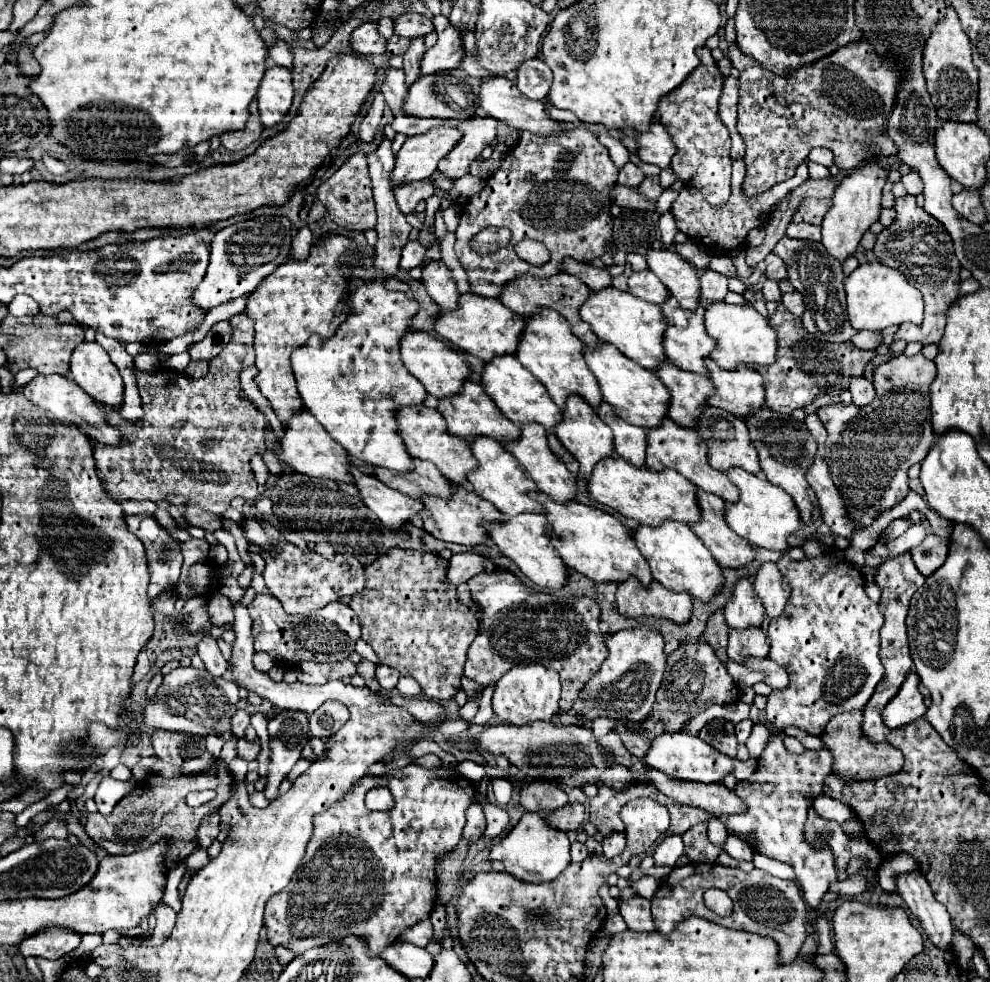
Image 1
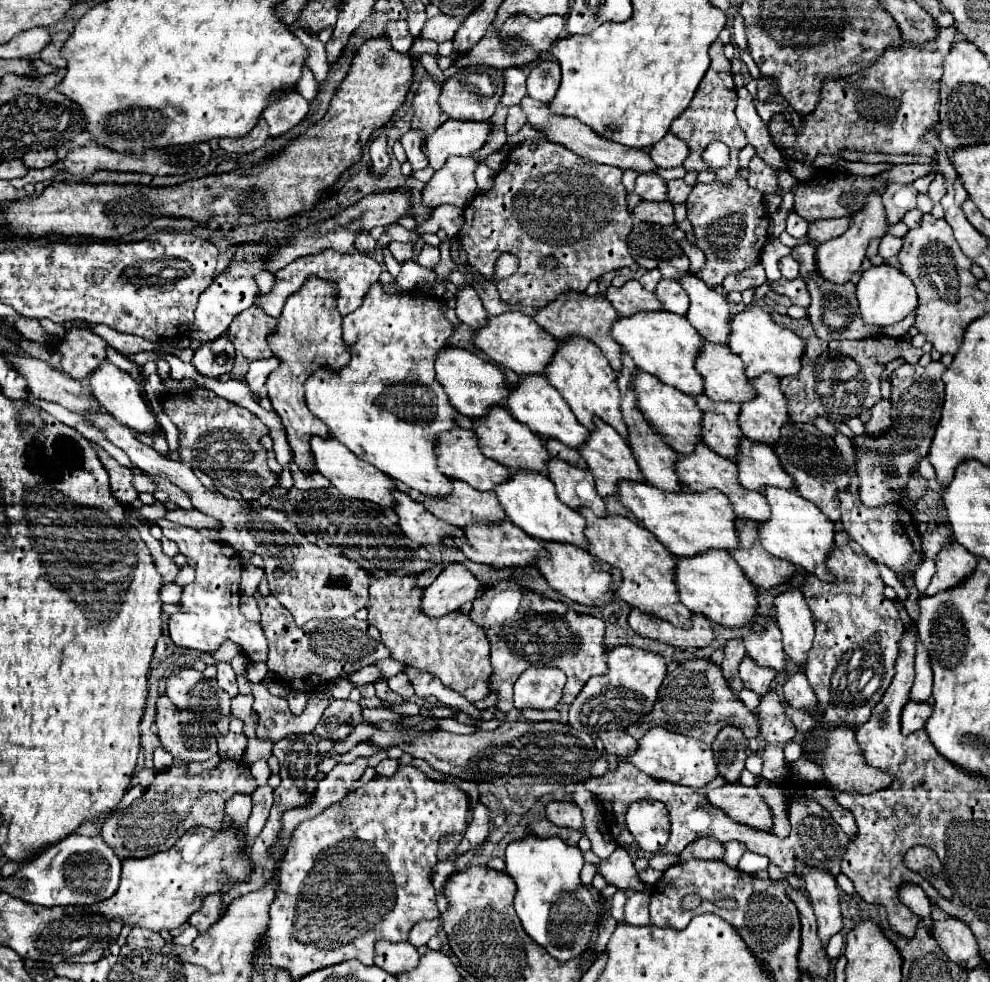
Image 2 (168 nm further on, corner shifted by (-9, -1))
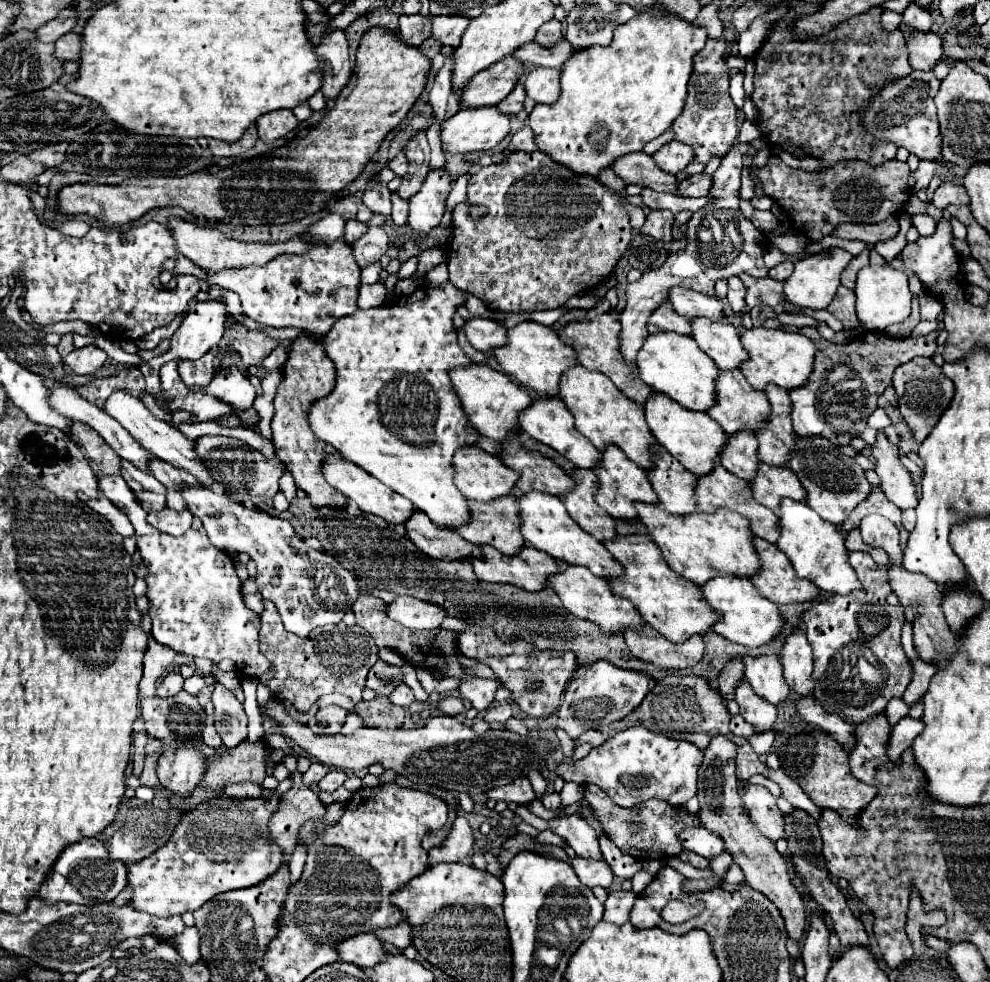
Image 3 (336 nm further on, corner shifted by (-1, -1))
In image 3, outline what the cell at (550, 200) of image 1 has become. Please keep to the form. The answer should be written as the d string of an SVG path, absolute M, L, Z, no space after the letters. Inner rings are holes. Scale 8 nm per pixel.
M510 152L506 156L506 160L498 162L498 164L490 164L480 168L478 172L474 172L470 176L468 182L468 200L460 202L454 210L452 210L452 226L454 226L454 238L452 244L446 252L446 264L448 264L448 272L450 272L450 282L462 290L468 292L476 298L480 298L490 310L498 310L498 312L534 312L534 310L552 310L552 308L560 308L568 298L588 292L590 288L602 284L614 270L616 262L622 258L622 254L628 250L630 242L632 242L632 226L630 226L630 214L624 208L624 204L620 202L620 196L616 196L614 190L606 188L604 184L600 184L596 178L580 178L576 174L570 174L568 168L552 162L552 158L546 158L544 154L536 152ZM468 204L484 204L488 208L488 214L482 220L472 220L468 216Z

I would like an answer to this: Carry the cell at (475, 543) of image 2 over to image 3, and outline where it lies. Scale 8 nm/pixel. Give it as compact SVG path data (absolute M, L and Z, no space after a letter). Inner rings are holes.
M482 546L486 560L472 562L474 572L484 582L512 584L528 592L540 592L548 578L558 574L558 560L534 548L522 548L518 556L504 556L496 548Z

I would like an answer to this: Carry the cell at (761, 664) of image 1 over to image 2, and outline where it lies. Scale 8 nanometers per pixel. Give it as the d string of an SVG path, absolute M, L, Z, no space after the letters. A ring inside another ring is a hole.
M802 672L788 674L786 680L782 682L782 692L784 692L784 700L794 708L804 708L814 716L820 716L816 710L816 696Z

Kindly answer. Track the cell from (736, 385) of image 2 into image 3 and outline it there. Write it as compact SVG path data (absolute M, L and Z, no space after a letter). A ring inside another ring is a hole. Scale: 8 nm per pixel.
M720 370L720 378L716 380L716 388L718 388L718 400L716 400L716 408L712 408L708 412L710 418L714 418L726 434L738 434L742 430L750 430L750 432L758 432L764 422L768 420L770 416L770 402L766 398L764 392L758 392L754 390L742 372L738 370L732 370L732 372L726 372L726 370Z

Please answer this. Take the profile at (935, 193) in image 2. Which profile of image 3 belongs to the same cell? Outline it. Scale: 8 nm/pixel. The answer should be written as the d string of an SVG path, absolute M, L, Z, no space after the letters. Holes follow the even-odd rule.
M950 180L942 182L932 198L932 204L940 210L944 210L948 204L968 204L968 202L970 202L970 196L966 194L966 188Z

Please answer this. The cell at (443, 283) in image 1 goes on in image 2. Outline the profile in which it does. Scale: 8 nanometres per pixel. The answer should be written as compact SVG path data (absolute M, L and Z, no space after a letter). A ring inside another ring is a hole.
M472 286L458 288L458 292L456 292L456 316L462 322L466 322L472 330L478 330L486 322L488 314L486 314L486 310L484 310L484 306L482 306L482 302Z

